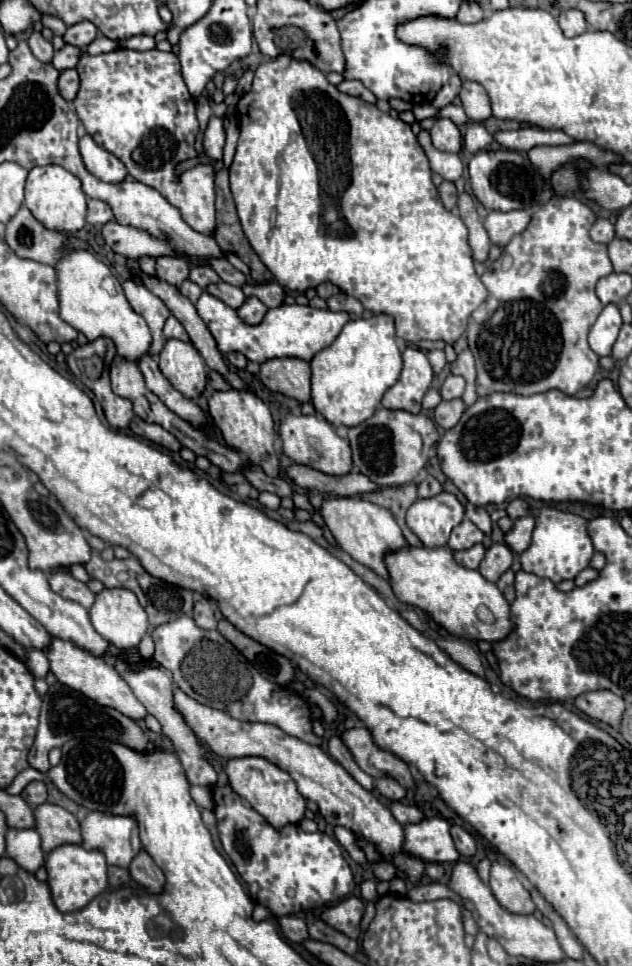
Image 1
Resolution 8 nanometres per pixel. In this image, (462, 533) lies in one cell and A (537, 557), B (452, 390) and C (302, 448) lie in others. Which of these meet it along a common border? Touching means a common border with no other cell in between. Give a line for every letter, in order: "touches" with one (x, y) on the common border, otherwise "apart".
A: apart
B: apart
C: apart

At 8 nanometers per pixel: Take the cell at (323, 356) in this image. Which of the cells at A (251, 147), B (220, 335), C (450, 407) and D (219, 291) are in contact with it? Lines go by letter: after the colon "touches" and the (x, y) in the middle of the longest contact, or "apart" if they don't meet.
A: touches (391, 317)
B: touches (332, 341)
C: apart
D: apart

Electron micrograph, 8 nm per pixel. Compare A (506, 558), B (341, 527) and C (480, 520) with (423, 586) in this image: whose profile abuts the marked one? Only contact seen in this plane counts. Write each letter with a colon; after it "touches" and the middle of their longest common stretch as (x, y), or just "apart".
A: touches (484, 577)
B: touches (385, 564)
C: apart

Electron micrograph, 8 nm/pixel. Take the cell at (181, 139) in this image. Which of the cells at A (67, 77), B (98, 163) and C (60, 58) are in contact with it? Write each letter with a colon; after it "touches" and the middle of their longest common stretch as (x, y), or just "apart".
A: touches (78, 84)
B: touches (110, 152)
C: touches (79, 59)

